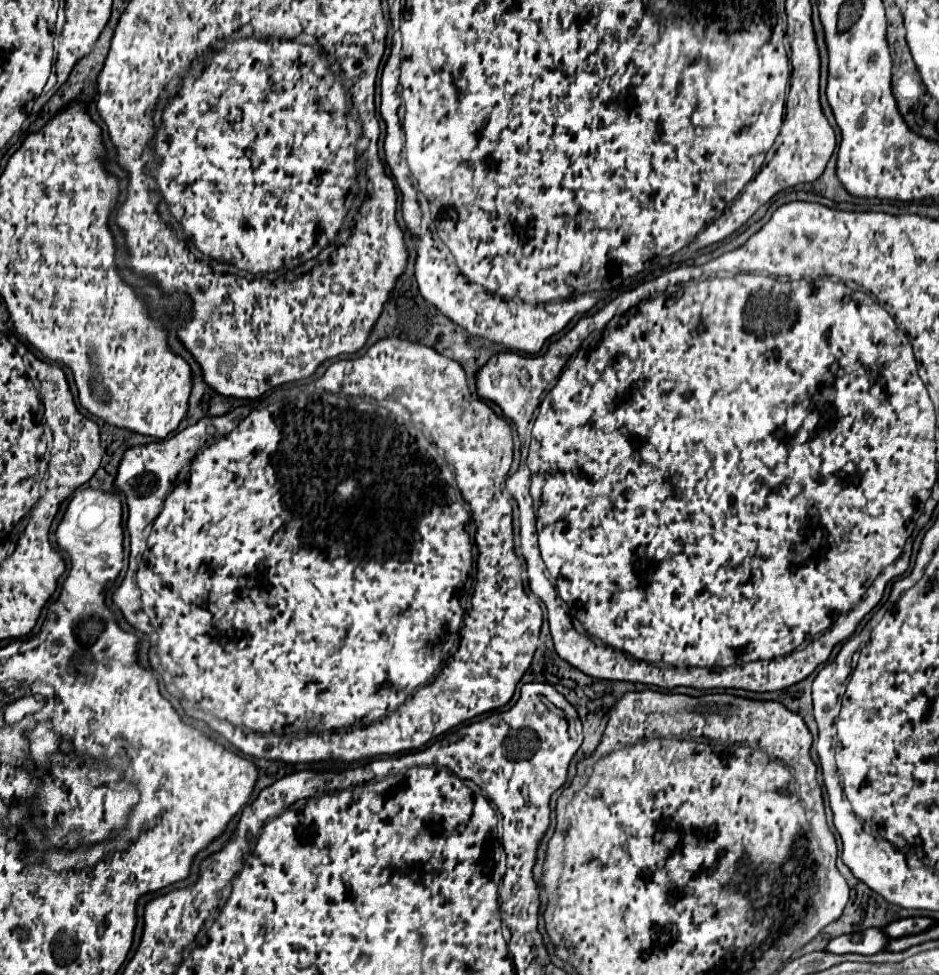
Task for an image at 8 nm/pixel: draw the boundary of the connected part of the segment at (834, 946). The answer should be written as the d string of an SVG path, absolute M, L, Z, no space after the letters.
M869 928L863 932L855 932L855 934L843 934L837 938L831 938L829 944L825 946L825 952L831 954L877 954L881 950L885 950L887 944L887 936L883 934L883 930L879 928Z

